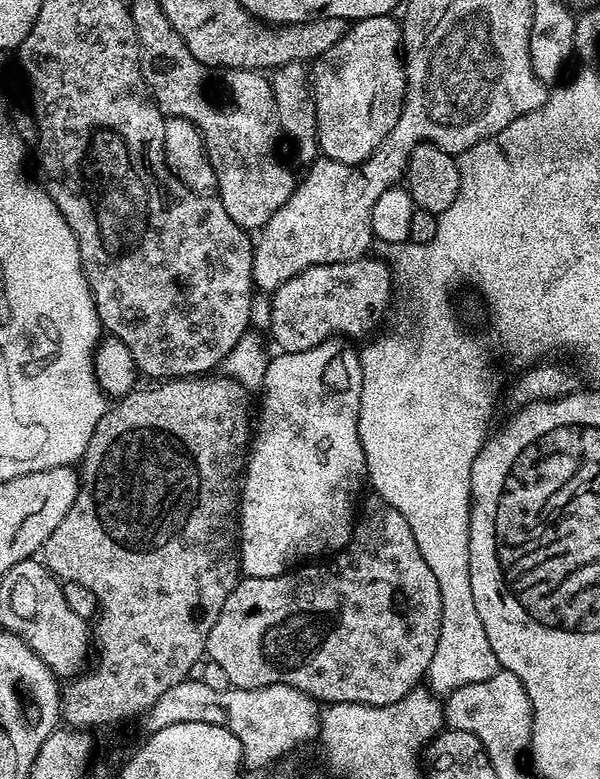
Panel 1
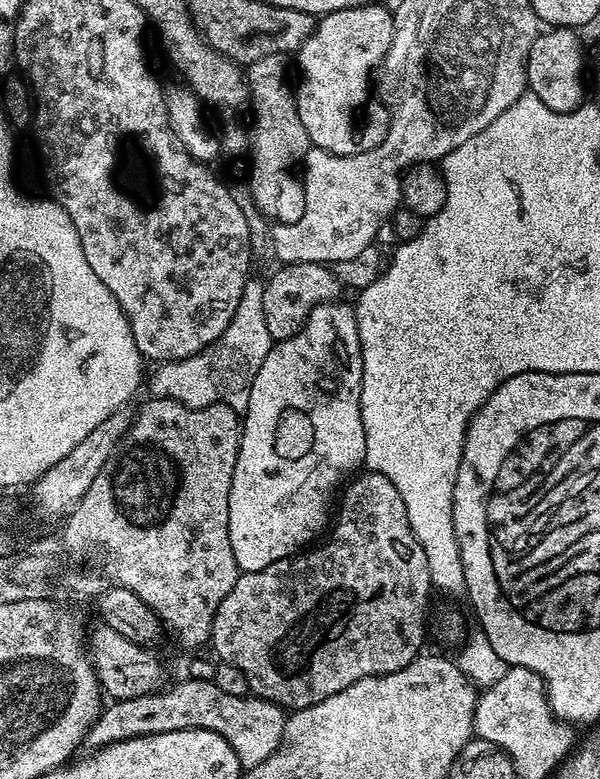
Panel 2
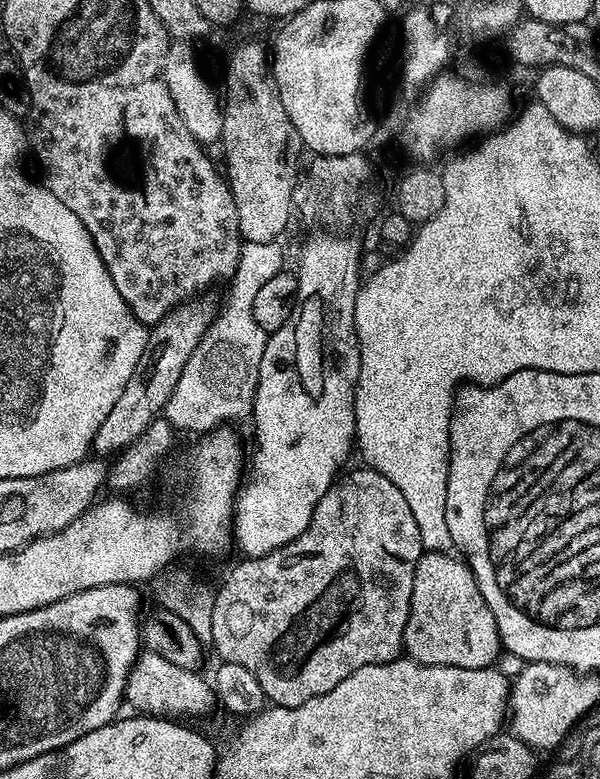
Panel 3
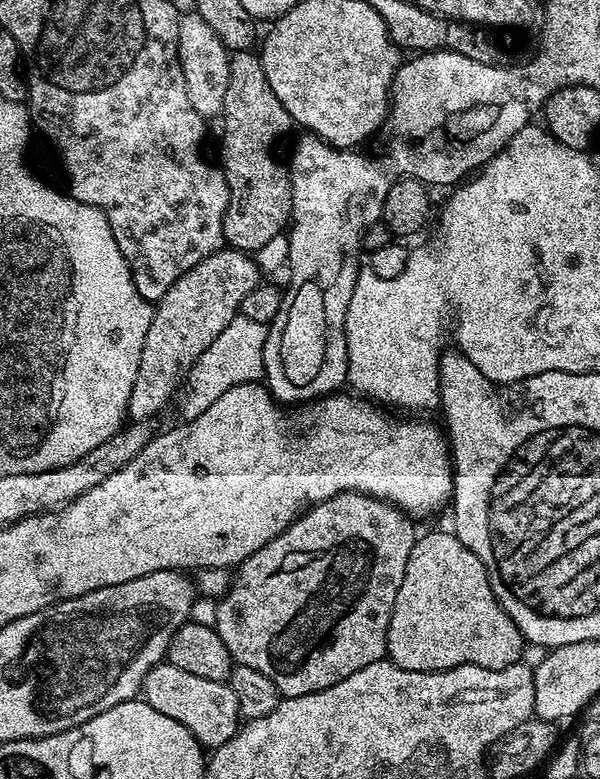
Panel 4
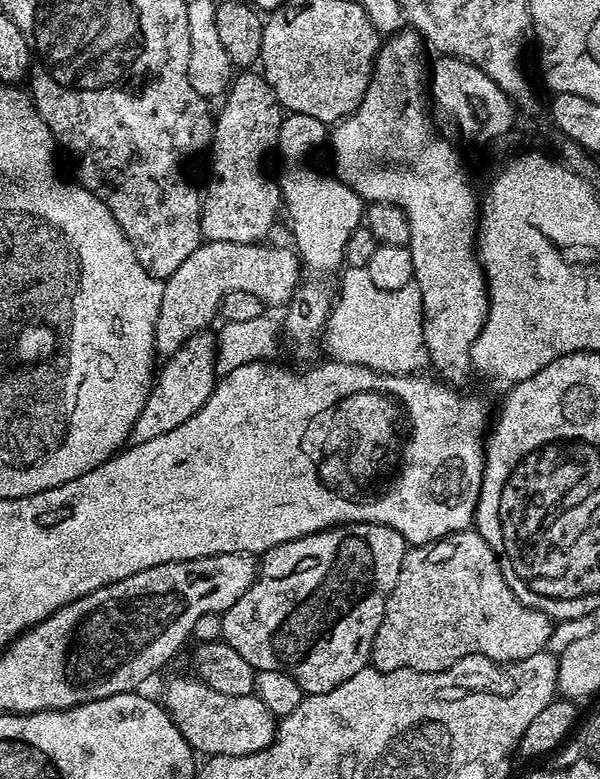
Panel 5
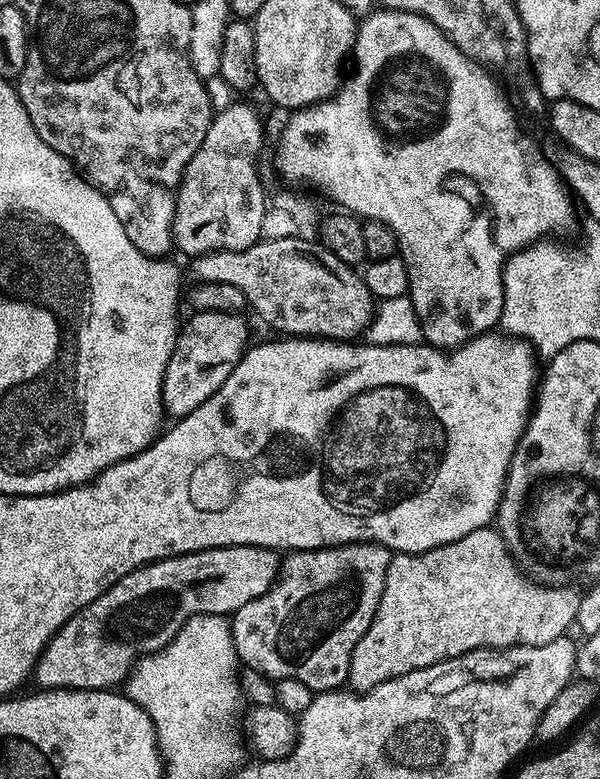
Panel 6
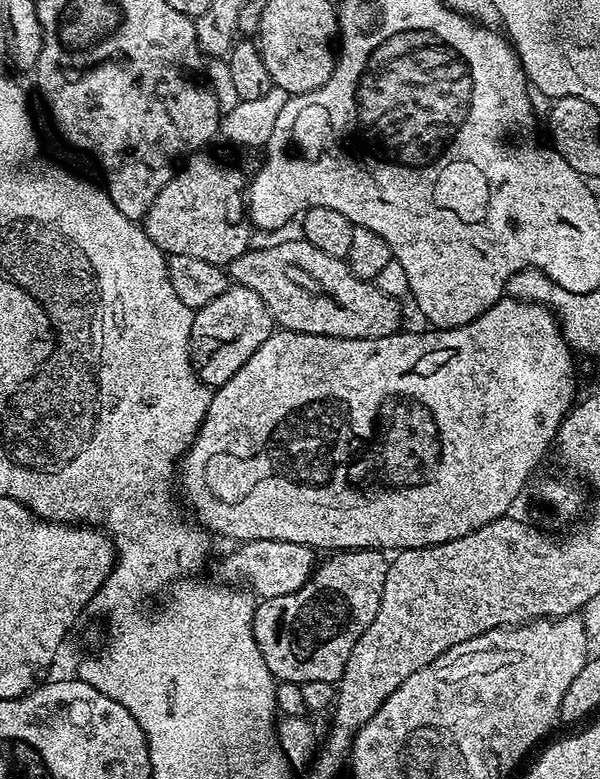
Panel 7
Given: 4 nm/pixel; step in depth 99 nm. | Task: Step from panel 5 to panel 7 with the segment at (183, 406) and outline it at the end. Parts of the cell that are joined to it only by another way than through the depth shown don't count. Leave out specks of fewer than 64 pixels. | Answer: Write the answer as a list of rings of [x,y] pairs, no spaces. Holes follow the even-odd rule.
[[[233,283],[214,302],[199,309],[195,313],[192,325],[192,347],[197,353],[208,348],[208,340],[212,349],[204,360],[204,365],[199,365],[198,375],[203,383],[209,386],[224,384],[242,365],[270,338],[274,331],[274,317],[266,301],[254,290],[242,284]]]

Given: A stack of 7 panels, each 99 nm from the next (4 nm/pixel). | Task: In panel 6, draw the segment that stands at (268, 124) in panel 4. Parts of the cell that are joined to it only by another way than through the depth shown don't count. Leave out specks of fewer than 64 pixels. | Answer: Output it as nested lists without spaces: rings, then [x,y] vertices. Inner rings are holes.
[[[228,104],[212,117],[210,130],[202,146],[190,158],[184,171],[184,181],[176,193],[176,217],[172,223],[172,238],[177,249],[181,248],[189,258],[205,256],[207,252],[246,250],[260,243],[262,220],[266,209],[264,184],[256,169],[256,159],[264,148],[264,120],[252,104]]]

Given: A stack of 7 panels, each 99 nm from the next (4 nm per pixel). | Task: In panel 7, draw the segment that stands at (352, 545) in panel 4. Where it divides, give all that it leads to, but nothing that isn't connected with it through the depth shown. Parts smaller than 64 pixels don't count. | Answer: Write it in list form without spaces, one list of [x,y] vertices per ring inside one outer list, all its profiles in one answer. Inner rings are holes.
[[[371,548],[340,550],[329,556],[332,557],[325,564],[323,561],[307,582],[294,590],[294,594],[261,599],[256,605],[252,623],[254,638],[262,650],[262,658],[266,658],[266,666],[277,681],[289,680],[298,685],[306,682],[336,684],[346,670],[354,642],[362,638],[366,626],[370,626],[370,622],[374,622],[374,614],[378,614],[378,606],[382,602],[382,586],[386,586],[389,557],[383,551]]]

